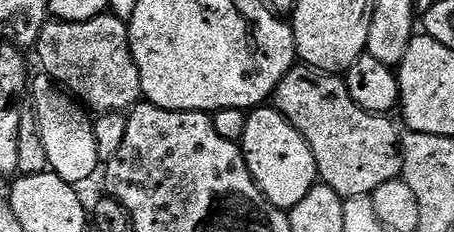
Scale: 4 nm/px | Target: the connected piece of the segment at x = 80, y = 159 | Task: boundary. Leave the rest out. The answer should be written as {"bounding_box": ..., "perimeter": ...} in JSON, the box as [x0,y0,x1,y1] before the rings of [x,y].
{"bounding_box":[31,75,99,186],"perimeter":[[[44,75],[32,78],[31,107],[39,119],[39,131],[43,135],[43,147],[47,147],[49,169],[59,174],[69,185],[80,186],[80,181],[87,180],[96,171],[97,165],[99,169],[90,114],[56,81]]]}

